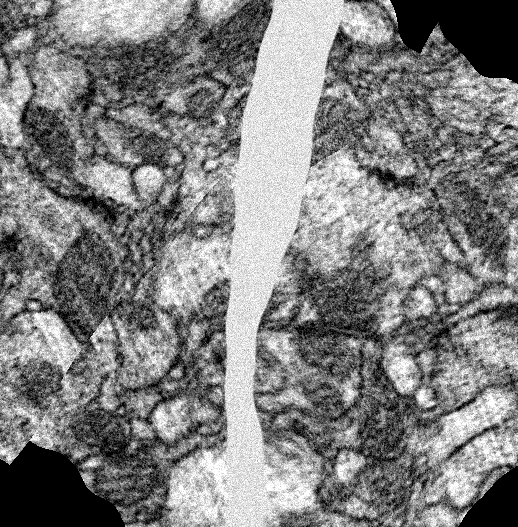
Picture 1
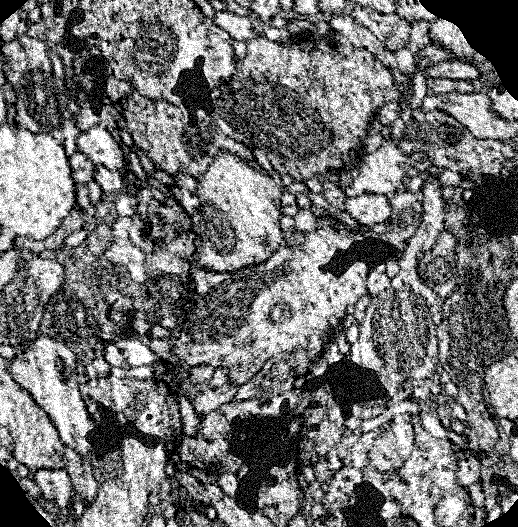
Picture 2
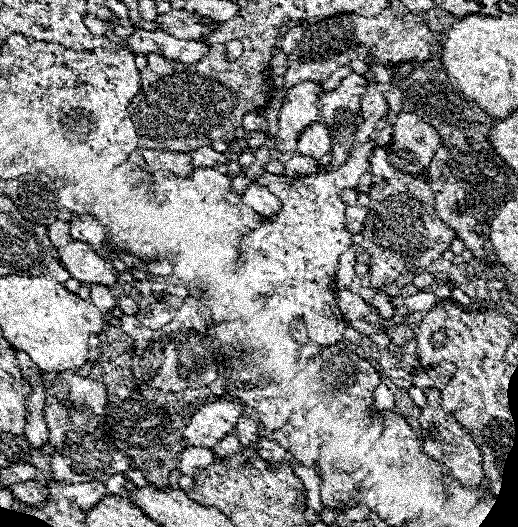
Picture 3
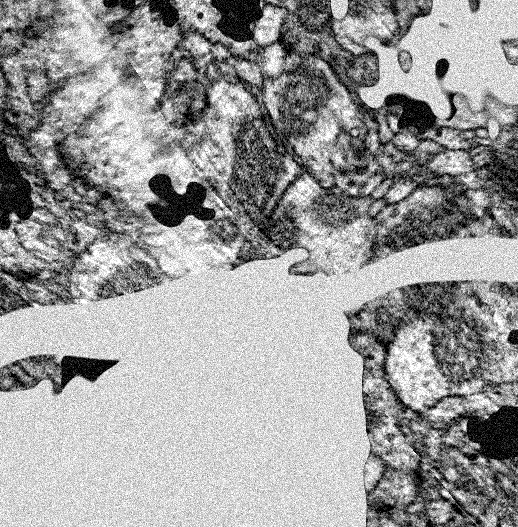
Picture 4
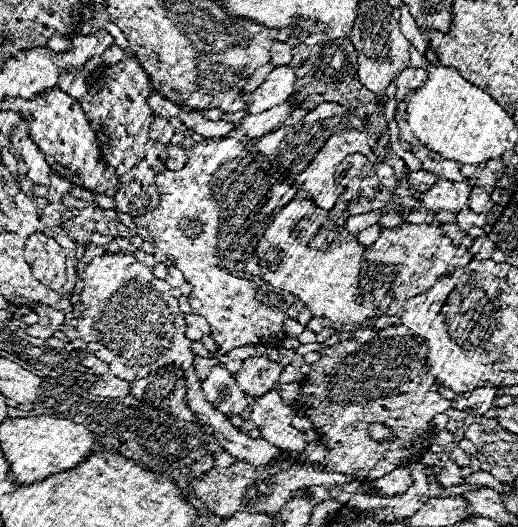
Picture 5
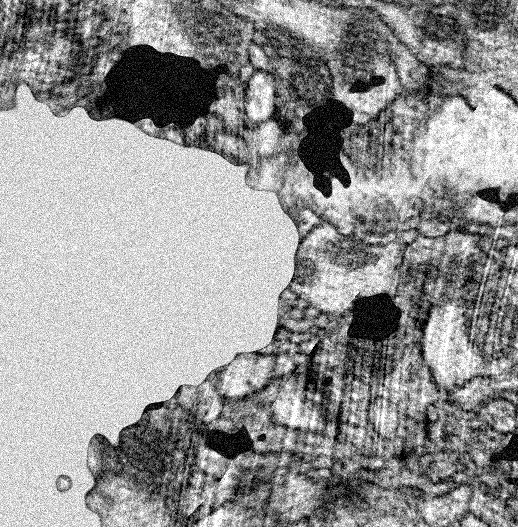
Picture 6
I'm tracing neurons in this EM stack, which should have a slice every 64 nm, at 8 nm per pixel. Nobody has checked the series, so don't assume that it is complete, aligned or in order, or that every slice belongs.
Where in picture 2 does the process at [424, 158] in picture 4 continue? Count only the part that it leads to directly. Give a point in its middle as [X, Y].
[110, 182]

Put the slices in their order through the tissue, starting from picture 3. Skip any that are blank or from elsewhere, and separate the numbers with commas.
3, 1, 2, 5, 6, 4

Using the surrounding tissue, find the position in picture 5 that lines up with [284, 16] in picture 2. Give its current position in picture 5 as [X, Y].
[454, 437]

